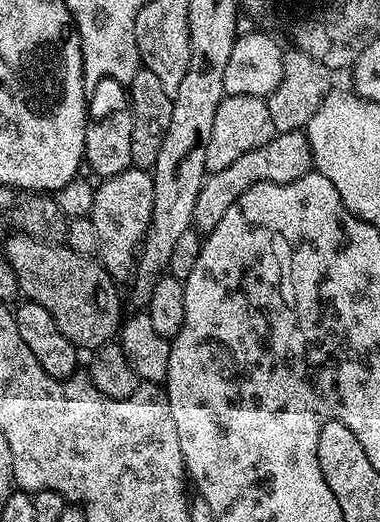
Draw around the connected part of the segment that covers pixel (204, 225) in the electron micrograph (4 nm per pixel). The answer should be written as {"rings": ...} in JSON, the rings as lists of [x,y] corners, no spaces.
{"rings":[[[305,131],[279,132],[260,147],[240,154],[240,158],[230,161],[224,170],[207,175],[196,198],[193,227],[202,234],[211,232],[220,218],[224,218],[224,210],[228,210],[228,206],[232,206],[232,202],[236,202],[244,190],[252,190],[252,186],[257,184],[296,182],[296,178],[304,178],[313,167],[312,150]]]}

